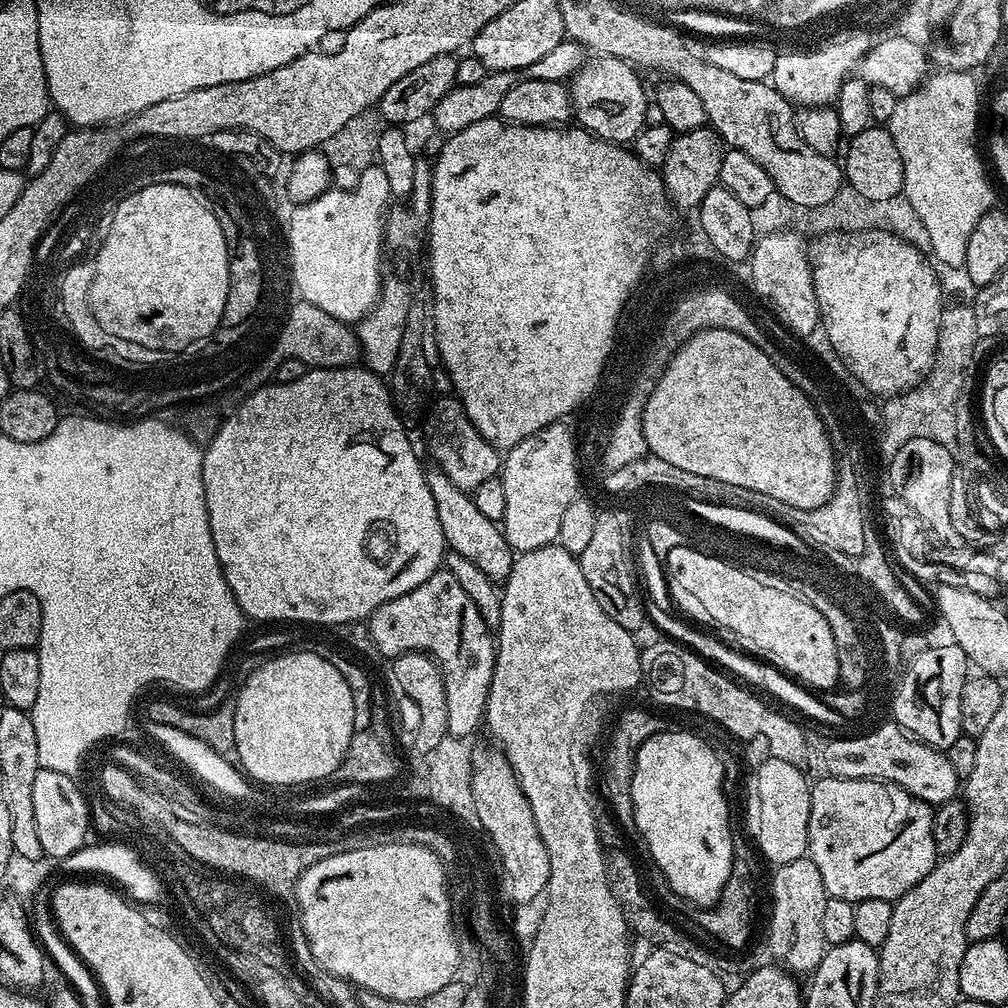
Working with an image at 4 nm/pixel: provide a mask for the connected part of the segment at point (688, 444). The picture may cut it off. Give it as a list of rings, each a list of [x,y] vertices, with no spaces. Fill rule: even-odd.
[[[702,329],[674,354],[644,408],[642,430],[653,456],[690,476],[702,475],[770,494],[800,510],[827,505],[835,490],[837,453],[807,391],[793,383],[756,346],[728,329]]]

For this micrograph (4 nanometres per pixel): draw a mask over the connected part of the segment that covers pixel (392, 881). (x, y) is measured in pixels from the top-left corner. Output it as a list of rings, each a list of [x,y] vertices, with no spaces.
[[[383,843],[374,845],[372,852],[336,852],[332,860],[313,859],[316,861],[304,873],[299,873],[299,928],[308,937],[310,954],[315,956],[316,965],[325,972],[332,972],[333,975],[353,986],[359,986],[365,992],[382,994],[391,1000],[421,1000],[434,994],[434,990],[442,990],[442,986],[448,981],[448,960],[456,960],[456,952],[448,952],[448,918],[444,914],[444,907],[440,904],[440,867],[437,863],[432,864],[432,854],[425,854],[418,846],[403,848],[401,844]]]

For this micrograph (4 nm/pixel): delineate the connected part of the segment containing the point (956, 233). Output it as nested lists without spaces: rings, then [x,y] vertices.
[[[936,70],[920,87],[910,94],[899,97],[894,115],[887,122],[888,133],[902,154],[904,167],[904,191],[902,195],[914,206],[920,224],[930,238],[930,252],[936,264],[963,268],[966,262],[966,246],[978,218],[993,211],[996,196],[992,193],[993,181],[984,173],[982,152],[976,149],[976,123],[980,120],[980,88],[972,72],[945,72]]]

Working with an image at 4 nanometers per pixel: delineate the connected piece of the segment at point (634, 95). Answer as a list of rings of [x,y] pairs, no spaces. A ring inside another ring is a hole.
[[[613,56],[592,58],[584,63],[570,80],[572,111],[579,127],[612,144],[631,145],[645,128],[646,108],[650,103],[639,74],[628,61],[615,60]]]

